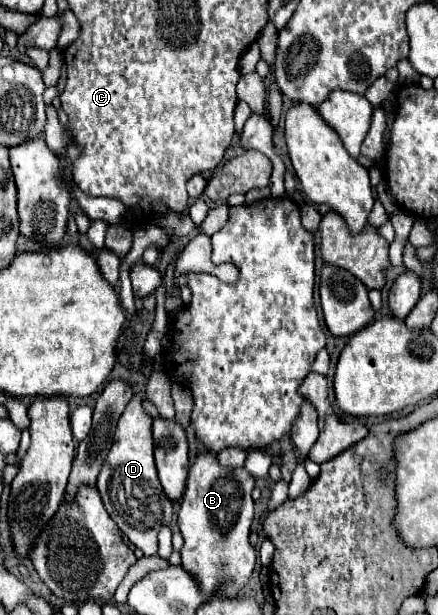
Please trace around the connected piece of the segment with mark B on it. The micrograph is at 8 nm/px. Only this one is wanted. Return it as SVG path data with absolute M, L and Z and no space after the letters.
M208 451L196 455L180 505L178 525L184 537L184 547L180 551L182 567L196 577L204 593L216 591L218 597L228 599L242 597L240 591L248 583L256 563L256 551L248 541L254 521L252 489L254 477L244 467L222 467L216 455Z

